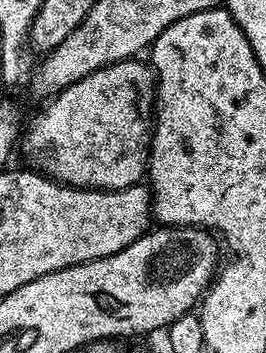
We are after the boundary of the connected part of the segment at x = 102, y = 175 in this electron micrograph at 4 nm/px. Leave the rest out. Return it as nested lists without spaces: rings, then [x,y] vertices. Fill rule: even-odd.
[[[139,57],[128,58],[124,62],[115,62],[98,72],[90,72],[77,82],[71,82],[65,90],[59,94],[49,97],[36,114],[36,119],[28,126],[28,135],[23,135],[22,142],[28,145],[28,154],[37,162],[35,165],[43,170],[47,177],[55,178],[56,181],[64,183],[65,186],[74,186],[77,188],[87,188],[90,190],[121,190],[127,186],[135,186],[145,177],[148,168],[148,156],[150,153],[150,143],[152,141],[152,131],[154,129],[154,103],[156,101],[156,76],[147,61],[140,62]]]

